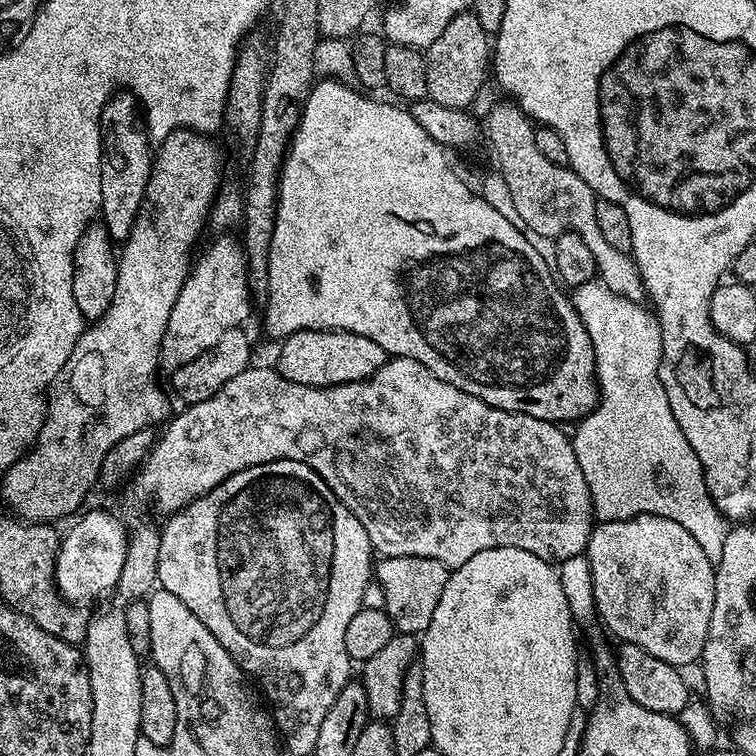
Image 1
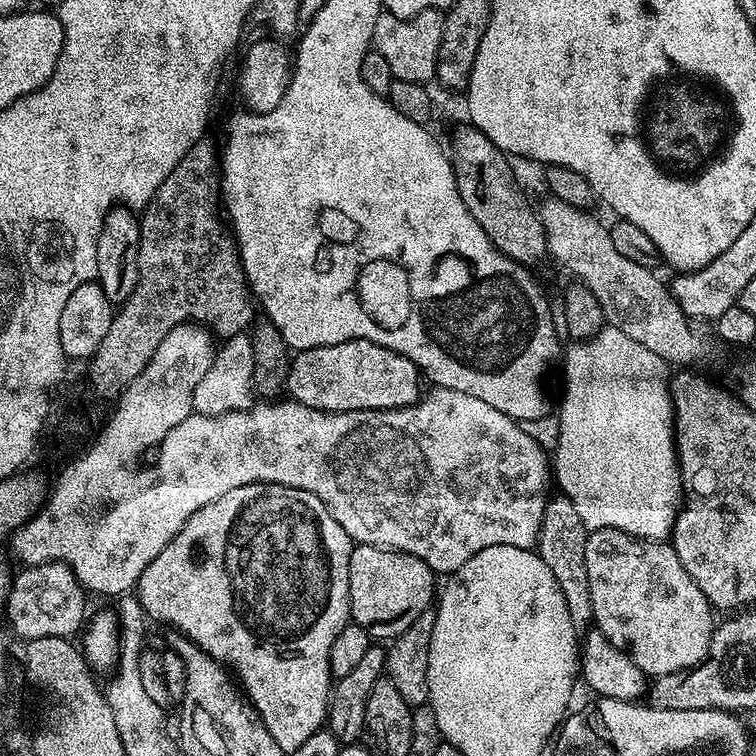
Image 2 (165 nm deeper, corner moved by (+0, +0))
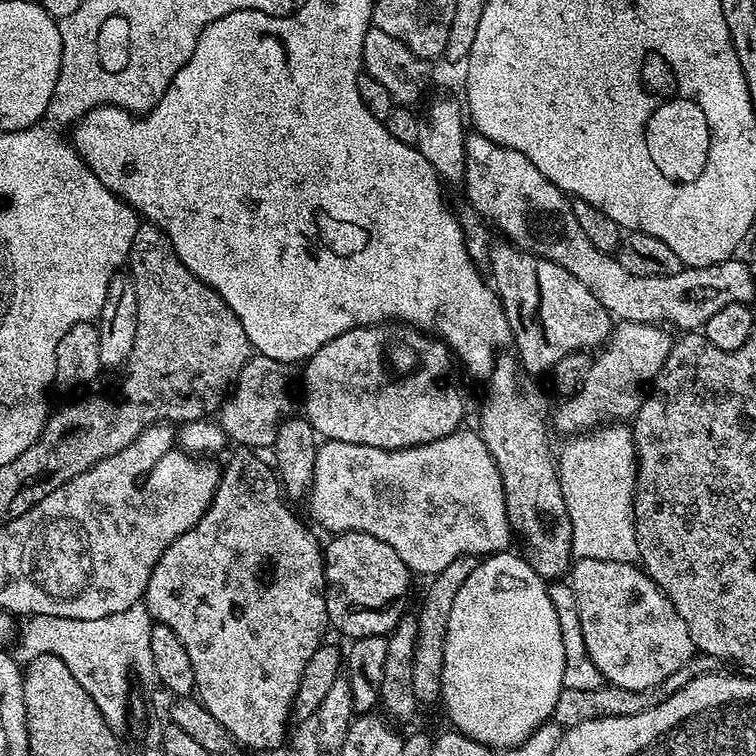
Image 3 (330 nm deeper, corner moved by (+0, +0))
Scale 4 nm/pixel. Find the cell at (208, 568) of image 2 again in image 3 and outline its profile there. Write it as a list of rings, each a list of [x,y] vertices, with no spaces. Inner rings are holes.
[[[244,455],[248,456],[232,456],[228,460],[228,465],[226,463],[223,465],[220,485],[216,488],[212,504],[206,510],[204,517],[190,530],[178,536],[154,566],[146,593],[146,607],[155,623],[170,626],[170,630],[178,634],[182,646],[186,646],[186,654],[190,654],[190,666],[194,666],[195,695],[199,703],[204,704],[206,710],[214,714],[214,718],[218,718],[218,722],[227,730],[233,741],[245,744],[256,752],[264,752],[267,748],[283,749],[285,747],[286,737],[290,732],[288,715],[291,717],[294,712],[296,691],[300,685],[302,670],[306,670],[306,662],[310,662],[310,654],[314,654],[314,650],[318,650],[318,646],[325,639],[324,628],[329,627],[328,598],[324,579],[322,544],[316,541],[315,534],[284,505],[282,485],[273,465],[269,461],[267,464],[266,461],[259,460],[256,457],[259,455]]]

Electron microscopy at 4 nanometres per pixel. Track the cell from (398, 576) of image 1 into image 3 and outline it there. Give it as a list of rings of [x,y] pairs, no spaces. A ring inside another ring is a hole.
[[[341,532],[331,539],[323,549],[329,625],[347,638],[387,637],[409,611],[412,569],[398,558],[394,546],[386,546],[386,542],[374,538],[374,534]]]

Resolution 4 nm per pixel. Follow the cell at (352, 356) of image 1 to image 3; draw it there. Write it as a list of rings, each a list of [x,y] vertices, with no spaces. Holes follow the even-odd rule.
[[[385,322],[379,326],[367,328],[355,328],[346,334],[338,334],[330,342],[326,342],[313,356],[309,356],[304,368],[304,412],[303,415],[312,423],[312,428],[317,437],[324,440],[338,440],[351,444],[365,444],[375,448],[413,448],[416,444],[428,444],[431,440],[437,440],[443,436],[457,431],[461,427],[460,419],[464,416],[464,400],[456,389],[456,380],[452,377],[453,353],[449,352],[447,344],[439,339],[427,340],[423,331],[411,326],[400,326],[396,329],[391,323]]]

